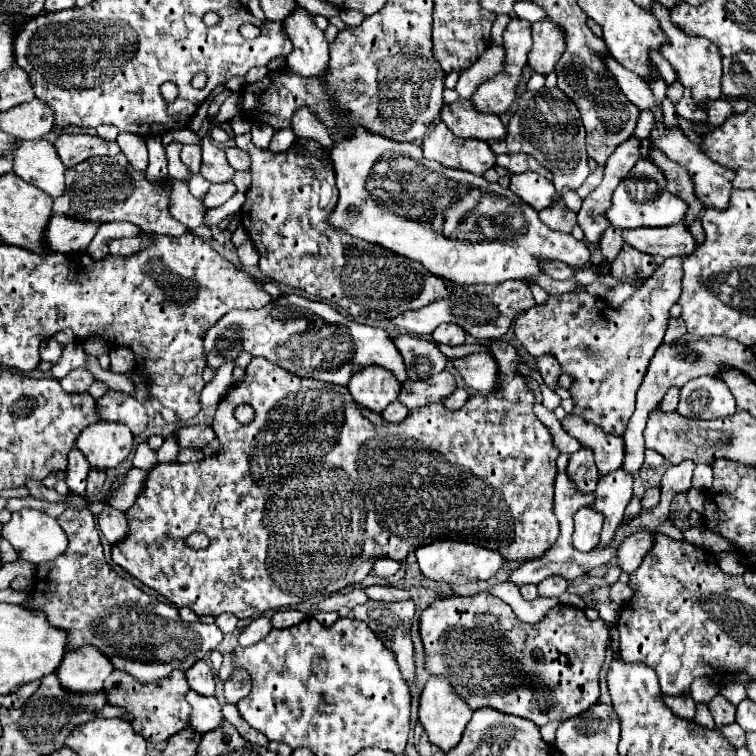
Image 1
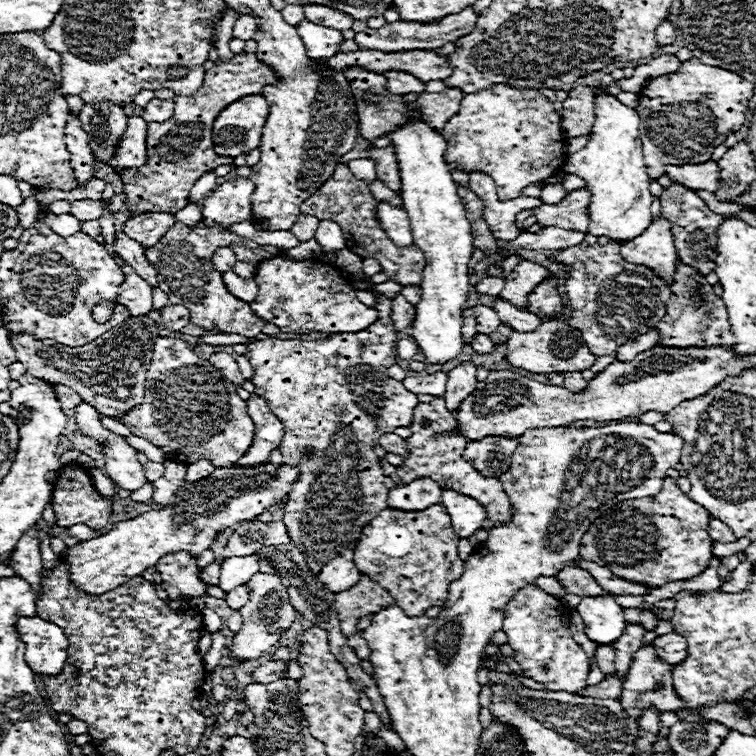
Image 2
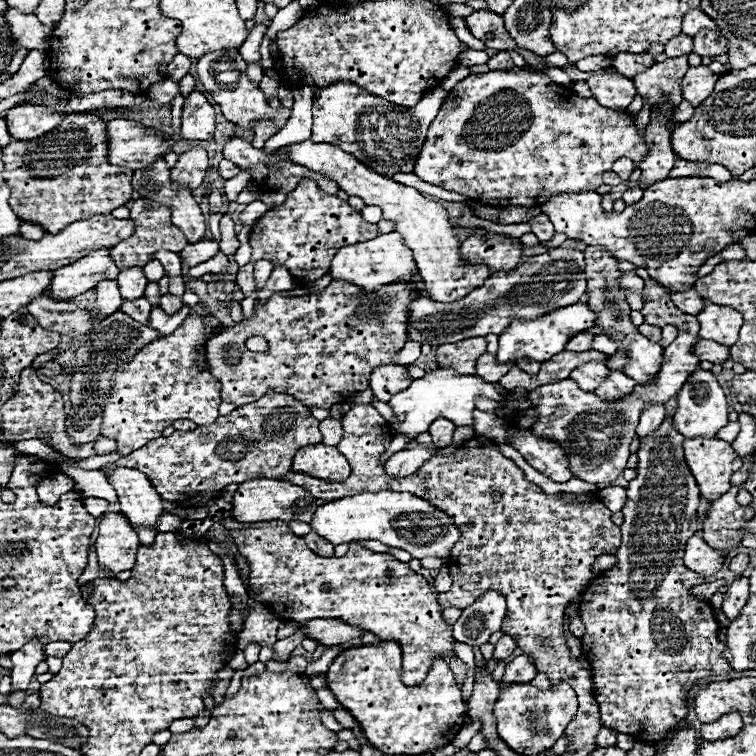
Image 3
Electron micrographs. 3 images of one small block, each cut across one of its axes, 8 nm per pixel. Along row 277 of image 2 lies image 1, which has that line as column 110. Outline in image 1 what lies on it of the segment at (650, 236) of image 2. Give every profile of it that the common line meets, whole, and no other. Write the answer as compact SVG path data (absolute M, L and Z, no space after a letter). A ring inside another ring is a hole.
M86 644L84 648L68 650L56 674L66 690L94 694L102 688L104 680L112 674L112 670L112 662L102 656L98 648Z

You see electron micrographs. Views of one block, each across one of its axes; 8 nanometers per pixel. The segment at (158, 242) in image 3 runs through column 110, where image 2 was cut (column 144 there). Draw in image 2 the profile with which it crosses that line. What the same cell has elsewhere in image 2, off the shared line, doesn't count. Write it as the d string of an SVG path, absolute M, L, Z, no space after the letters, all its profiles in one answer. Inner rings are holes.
M176 222L152 248L144 248L144 256L156 268L158 288L162 288L168 294L172 304L184 304L184 308L190 310L194 324L198 324L204 330L220 330L228 334L256 338L266 326L266 320L258 318L250 310L248 302L232 296L222 284L222 274L216 272L212 266L212 252L216 252L218 246L234 246L236 258L240 262L252 264L258 264L260 260L282 252L282 248L276 246L260 246L252 240L242 240L224 230L208 228L204 222L198 222L198 226L194 228Z

